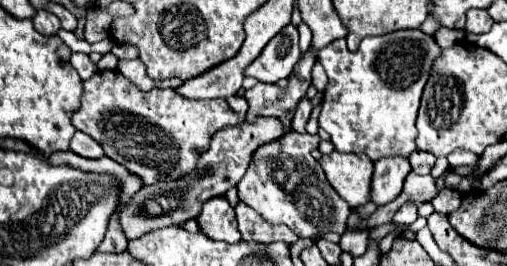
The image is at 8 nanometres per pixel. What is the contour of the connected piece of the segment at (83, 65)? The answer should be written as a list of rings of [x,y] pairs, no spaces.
[[[74,52],[70,62],[72,62],[72,66],[78,70],[78,74],[80,74],[80,78],[82,78],[82,80],[88,80],[88,78],[92,78],[92,74],[96,74],[96,72],[98,72],[96,64],[94,64],[86,54]]]

